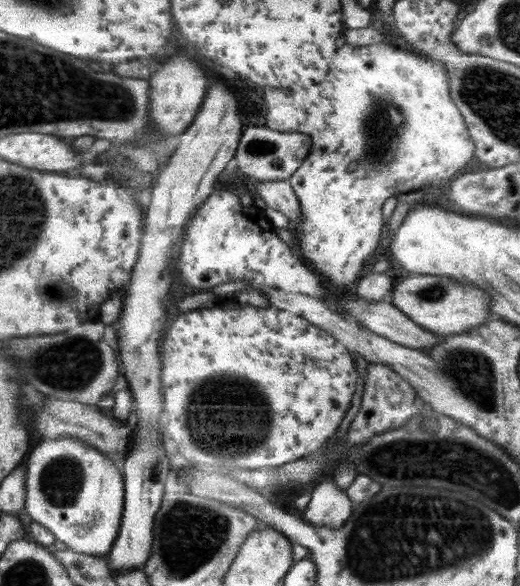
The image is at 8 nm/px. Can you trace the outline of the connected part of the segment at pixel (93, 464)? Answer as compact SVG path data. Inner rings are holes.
M73 437L49 439L35 446L26 462L25 510L33 521L48 528L59 542L75 552L103 556L117 538L124 509L124 478L106 454Z

